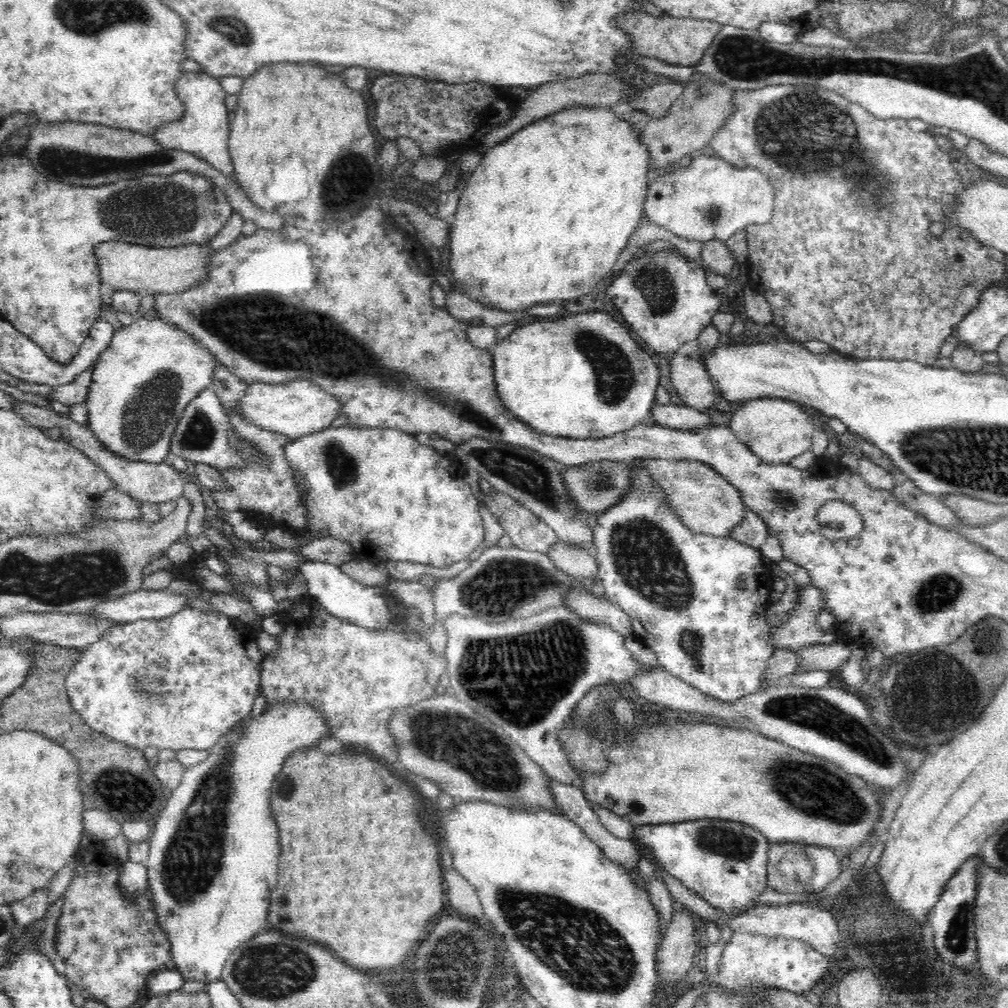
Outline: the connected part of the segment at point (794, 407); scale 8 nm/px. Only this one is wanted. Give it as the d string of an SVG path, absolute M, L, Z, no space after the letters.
M782 398L748 400L735 410L729 428L750 451L770 464L788 464L792 458L810 450L815 434L814 420L800 405Z

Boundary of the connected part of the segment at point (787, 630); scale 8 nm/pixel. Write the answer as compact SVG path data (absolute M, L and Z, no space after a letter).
M812 584L804 588L798 586L798 598L788 618L780 626L770 624L774 650L788 648L796 652L804 647L830 645L838 641L836 633L822 632L817 626L817 616L824 605L825 598L819 588Z

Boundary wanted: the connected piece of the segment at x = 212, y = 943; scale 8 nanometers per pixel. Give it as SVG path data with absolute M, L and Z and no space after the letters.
M280 702L276 706L268 706L260 716L249 720L245 725L240 726L240 722L236 722L228 732L224 732L220 736L220 740L208 748L209 757L199 762L197 765L190 767L184 772L178 788L174 788L167 794L164 808L158 814L158 822L156 822L154 832L150 840L150 851L148 854L148 862L146 863L148 872L148 891L147 896L153 901L156 907L156 917L158 917L158 925L168 935L170 941L170 952L175 964L175 970L180 972L184 977L184 981L198 981L209 984L221 981L222 970L229 956L244 944L247 940L252 940L260 932L260 926L268 921L270 895L276 887L278 880L278 856L280 856L280 844L278 844L278 826L276 826L273 814L270 810L271 784L281 771L282 765L288 756L294 751L308 749L316 746L327 746L330 741L329 726L323 720L321 714L316 712L311 706L305 702L294 702L294 704L286 704Z

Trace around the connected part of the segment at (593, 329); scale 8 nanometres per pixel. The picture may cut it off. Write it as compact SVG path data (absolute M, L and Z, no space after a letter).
M583 311L558 320L534 320L514 329L492 348L494 381L506 407L526 427L542 435L600 439L618 435L650 419L659 386L659 369L628 330L600 311Z

